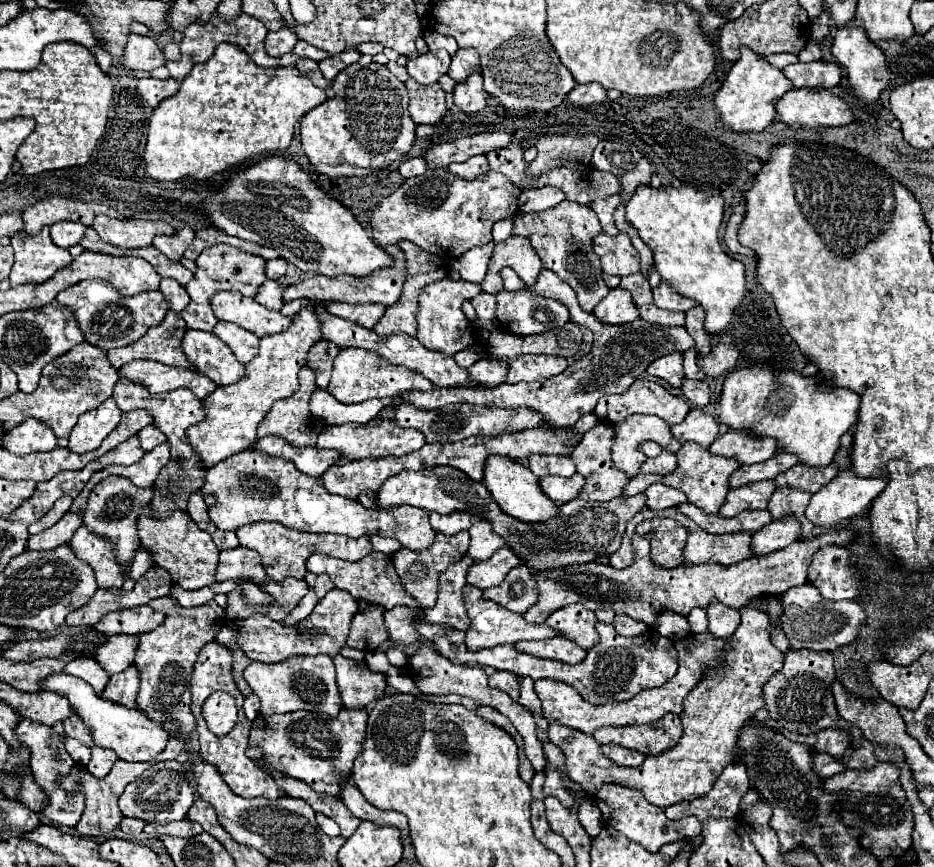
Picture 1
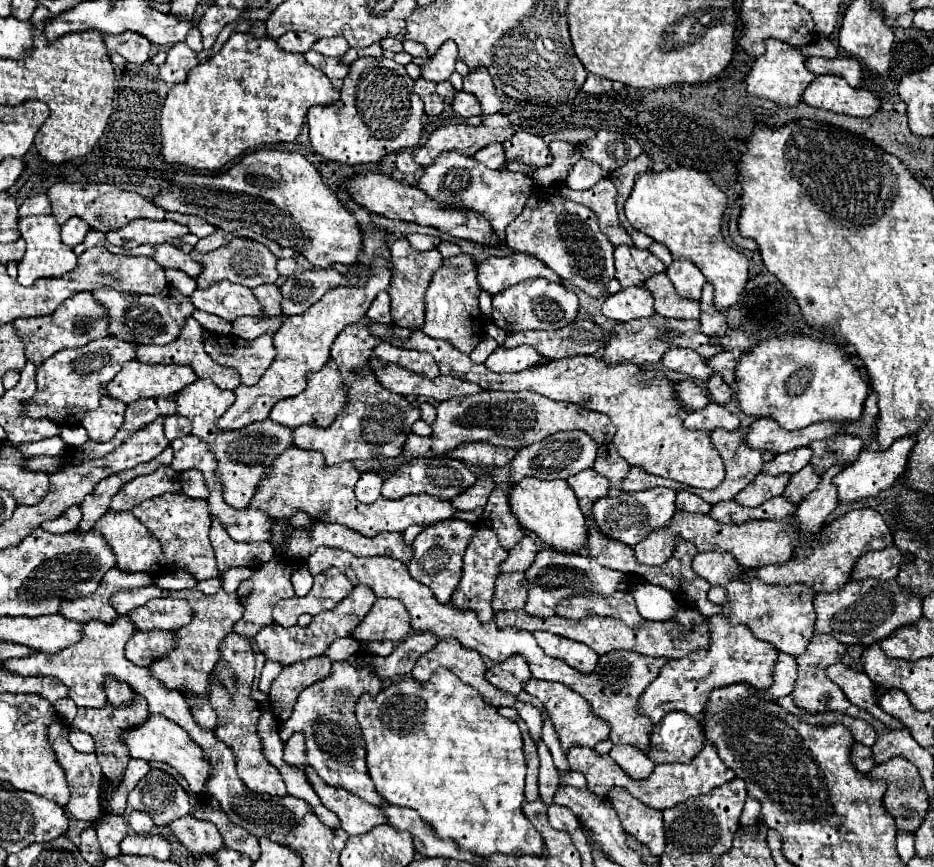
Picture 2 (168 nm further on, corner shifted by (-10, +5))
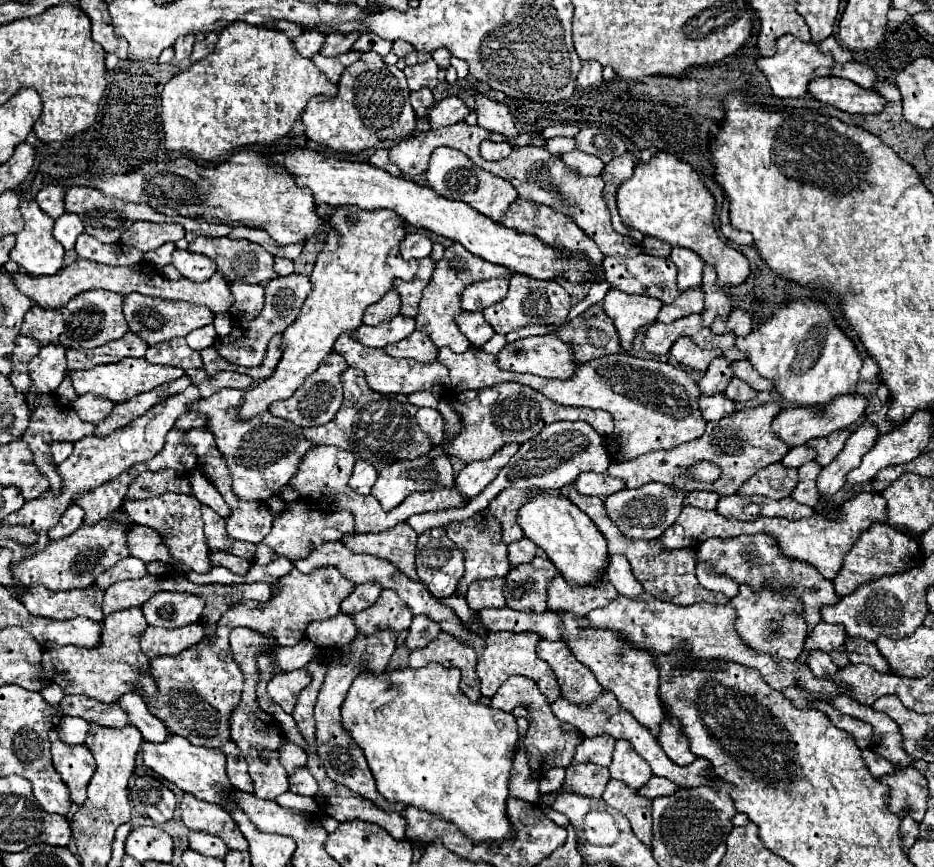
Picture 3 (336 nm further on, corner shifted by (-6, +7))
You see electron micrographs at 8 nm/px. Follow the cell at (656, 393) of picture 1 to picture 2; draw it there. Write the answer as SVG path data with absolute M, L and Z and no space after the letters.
M696 381L676 383L676 393L678 393L680 401L684 403L684 411L704 409L712 401L710 395L708 395L708 389L702 383L696 383Z

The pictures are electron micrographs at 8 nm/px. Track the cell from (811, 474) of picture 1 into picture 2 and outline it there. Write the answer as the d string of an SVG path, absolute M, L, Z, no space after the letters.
M834 435L822 441L810 443L812 449L812 461L810 465L822 475L828 467L832 465L842 465L842 463L854 463L854 459L862 451L862 439L858 435Z

